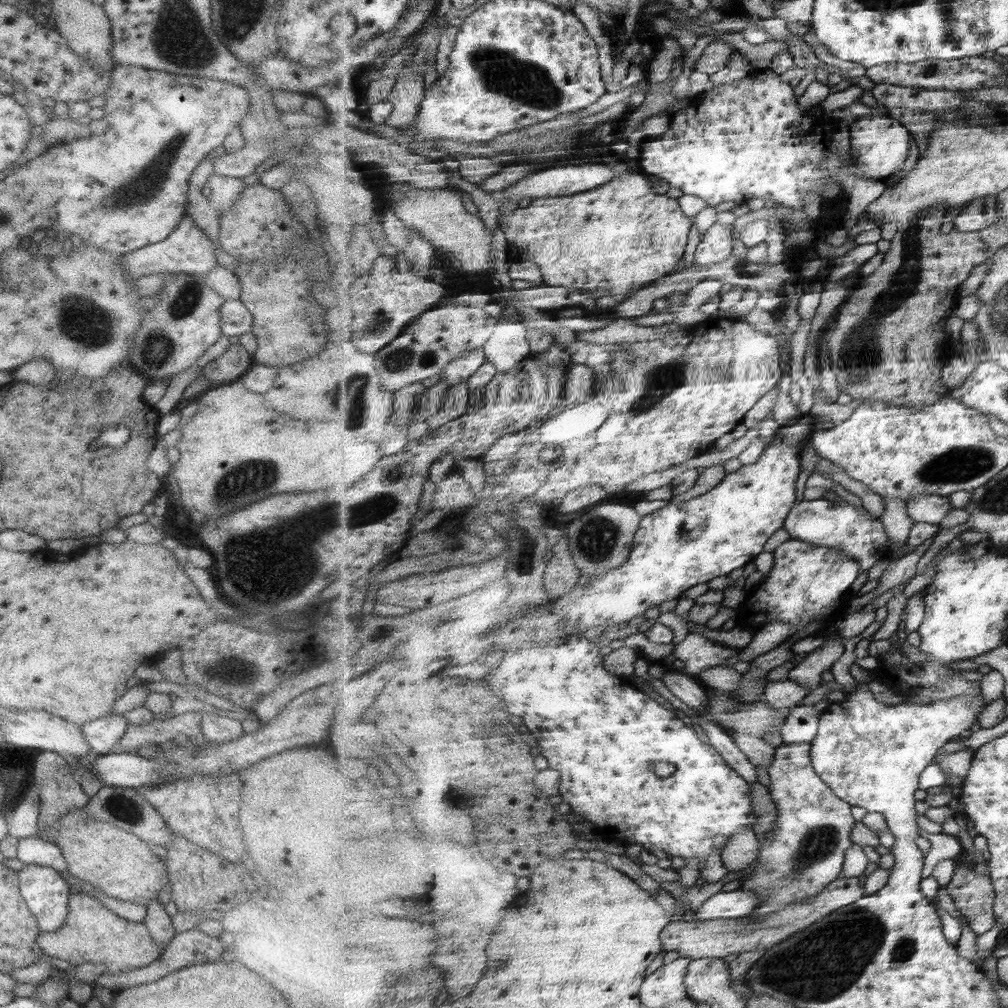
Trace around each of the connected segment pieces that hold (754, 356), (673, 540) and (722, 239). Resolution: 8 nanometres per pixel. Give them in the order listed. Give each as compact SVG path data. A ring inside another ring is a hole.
M709 318L706 321L701 321L695 325L689 326L684 332L677 331L677 333L667 333L667 335L661 335L659 339L654 339L651 341L636 341L631 344L602 344L596 345L591 344L582 340L574 340L570 344L559 344L563 345L566 350L571 354L572 363L577 365L586 365L589 368L595 370L597 374L597 380L595 384L595 392L590 395L585 403L582 405L577 405L575 408L563 410L561 413L551 417L549 420L546 420L539 428L530 430L527 432L525 442L519 447L515 456L513 457L513 469L504 480L498 482L497 484L488 485L485 484L485 487L481 490L478 490L476 493L477 502L471 506L472 511L465 516L457 520L457 518L451 518L451 528L445 528L445 530L439 530L439 536L433 536L433 529L428 531L423 531L417 533L415 536L411 537L407 544L402 548L400 556L401 558L409 557L424 557L427 555L434 556L441 551L447 551L447 549L459 549L462 547L458 534L460 532L471 532L469 523L471 521L481 521L487 523L486 515L488 513L498 513L498 514L509 514L516 513L515 502L520 502L520 500L528 500L529 502L535 502L540 508L544 509L545 512L553 512L561 501L563 497L567 496L569 492L573 491L579 486L599 486L605 489L609 494L617 492L626 492L627 485L631 485L633 481L643 477L643 475L648 475L654 472L659 472L662 470L667 470L675 465L681 464L686 460L695 458L697 456L704 455L709 453L709 448L711 444L722 438L723 435L730 433L735 426L739 426L745 418L745 414L767 394L771 392L779 381L781 380L781 352L779 342L775 336L771 336L767 332L761 332L755 330L755 328L744 321L743 319L733 320L731 318ZM545 446L561 446L563 448L563 456L557 460L557 462L547 462L543 464L543 484L541 484L541 458L539 458L539 452L545 448Z
M800 415L795 418L793 422L789 422L781 427L781 430L777 433L777 439L771 443L771 447L769 447L769 449L763 451L763 454L759 457L759 461L757 461L757 463L742 466L733 473L729 473L718 485L694 499L689 499L687 502L681 504L669 502L666 507L663 507L649 515L645 515L641 521L641 525L639 525L639 529L637 529L637 533L635 533L635 542L631 544L631 556L629 556L627 562L623 563L623 565L619 565L619 567L615 569L611 569L611 571L607 571L607 573L603 573L603 575L597 575L595 579L589 580L585 587L577 586L576 589L573 589L573 591L561 596L561 598L553 600L553 602L549 604L549 610L545 612L545 620L547 620L547 624L543 622L542 609L541 611L535 611L535 614L529 614L529 616L525 618L525 620L527 620L527 624L529 624L529 628L531 628L531 630L527 630L527 634L535 630L535 642L539 642L539 644L547 644L547 642L551 642L551 640L555 640L555 638L559 638L559 636L579 636L579 634L588 635L592 632L593 628L599 628L599 626L602 626L605 630L613 629L614 627L616 628L617 624L621 624L621 622L629 622L629 620L633 620L634 616L643 616L649 608L666 608L674 603L675 600L683 594L683 592L687 592L689 588L693 588L693 586L697 586L697 584L705 584L707 582L711 582L713 578L727 576L727 574L731 574L733 570L743 568L748 562L753 562L755 558L757 558L757 556L765 550L767 540L769 540L769 538L771 538L777 530L785 527L787 517L789 516L789 513L791 513L793 506L795 506L795 502L797 502L797 480L799 480L799 474L801 474L802 469L801 454L805 451L803 446L807 444L809 434L812 433L815 433L813 430L813 419L811 419L809 415Z
M715 224L703 236L696 249L695 265L709 266L723 262L733 252L733 229L730 226Z

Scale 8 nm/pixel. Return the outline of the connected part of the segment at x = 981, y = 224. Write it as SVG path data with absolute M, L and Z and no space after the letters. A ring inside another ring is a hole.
M988 196L971 201L955 218L957 232L978 232L1002 222L998 208L998 197Z

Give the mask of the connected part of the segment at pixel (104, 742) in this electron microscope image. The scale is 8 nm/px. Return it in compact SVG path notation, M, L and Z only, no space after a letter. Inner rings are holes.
M109 714L85 722L79 726L83 739L87 743L91 755L111 753L111 748L119 742L125 733L128 723L122 715Z

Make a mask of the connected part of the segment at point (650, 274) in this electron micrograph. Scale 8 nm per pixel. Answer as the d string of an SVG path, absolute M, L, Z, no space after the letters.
M624 169L601 187L563 198L535 198L527 208L517 208L512 214L498 218L498 226L506 235L509 262L515 264L515 268L509 270L513 280L537 280L539 285L551 283L555 287L579 288L596 299L641 291L673 273L686 254L694 222L685 216L677 198L673 200L653 192L642 171L629 173Z

